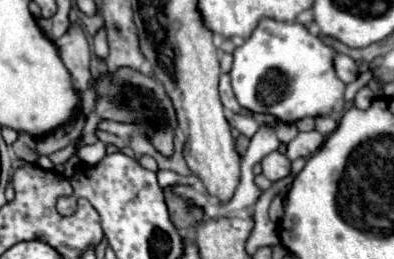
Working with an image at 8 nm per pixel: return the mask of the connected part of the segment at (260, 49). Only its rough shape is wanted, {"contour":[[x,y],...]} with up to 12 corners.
{"contour":[[263,18],[233,52],[239,106],[287,124],[343,110],[333,48]]}

